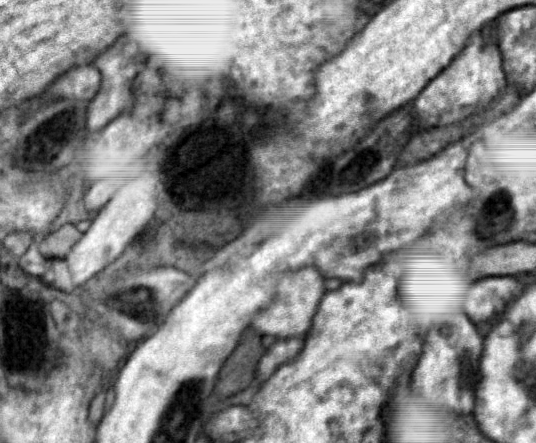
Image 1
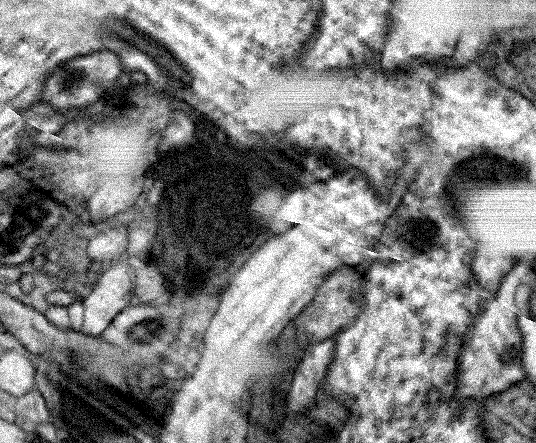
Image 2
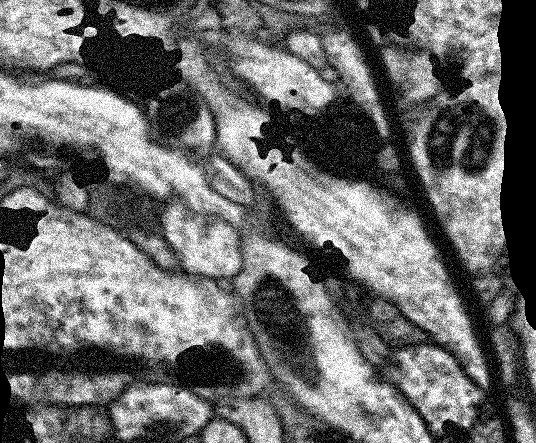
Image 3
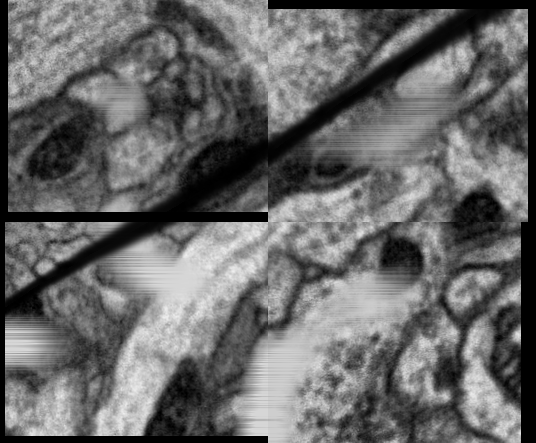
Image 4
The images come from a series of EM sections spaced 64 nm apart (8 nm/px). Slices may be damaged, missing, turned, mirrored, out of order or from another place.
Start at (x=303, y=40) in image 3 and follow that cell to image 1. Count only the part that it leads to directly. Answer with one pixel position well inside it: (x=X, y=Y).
(x=101, y=191)

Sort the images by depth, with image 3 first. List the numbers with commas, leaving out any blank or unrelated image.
3, 1, 4, 2

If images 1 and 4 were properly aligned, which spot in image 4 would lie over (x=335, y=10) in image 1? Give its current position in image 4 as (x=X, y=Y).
(x=337, y=34)

